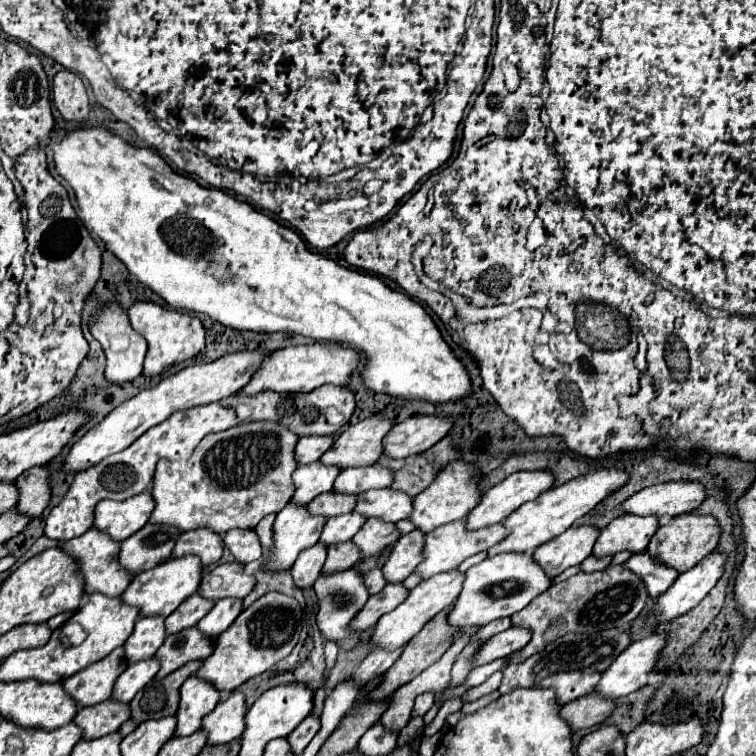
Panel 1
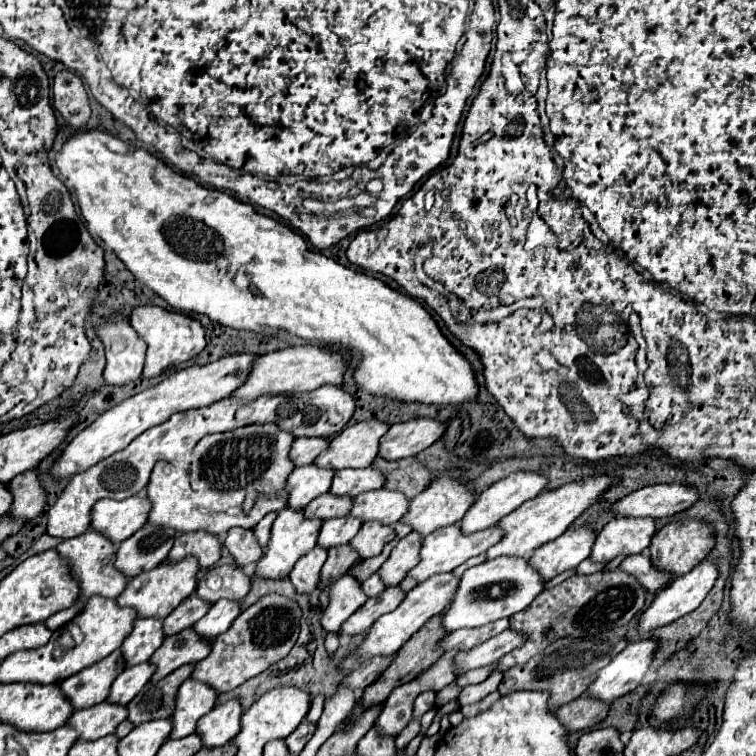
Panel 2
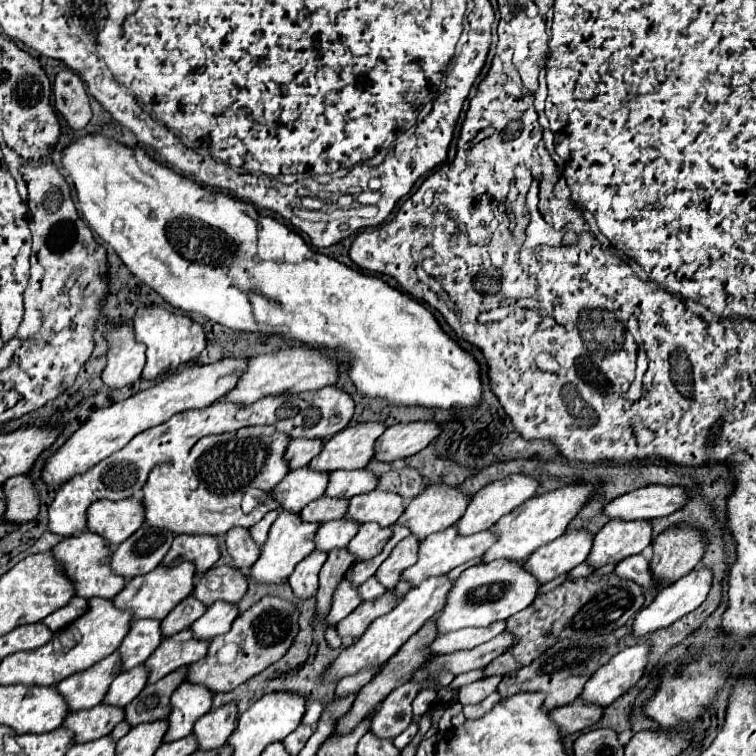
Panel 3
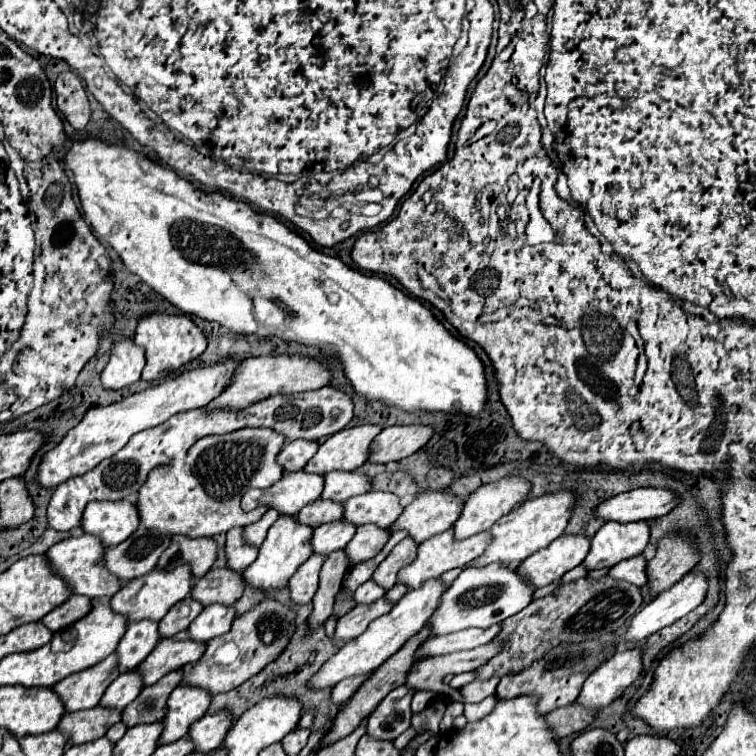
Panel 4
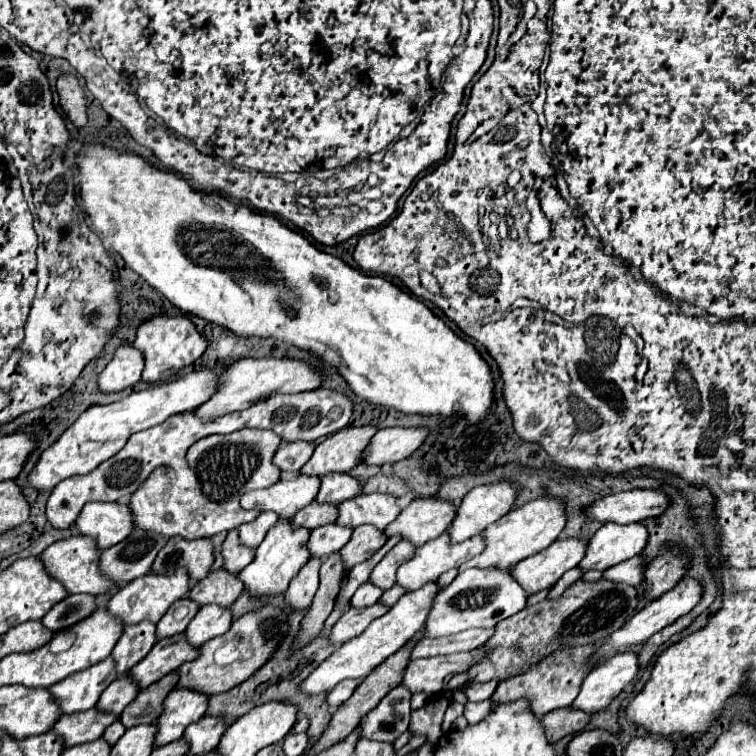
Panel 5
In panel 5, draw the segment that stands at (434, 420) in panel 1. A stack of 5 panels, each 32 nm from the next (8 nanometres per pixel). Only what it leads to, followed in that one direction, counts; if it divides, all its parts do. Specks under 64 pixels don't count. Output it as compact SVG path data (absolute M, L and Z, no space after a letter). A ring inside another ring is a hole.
M384 428L364 452L366 464L396 464L416 452L428 436L426 428Z

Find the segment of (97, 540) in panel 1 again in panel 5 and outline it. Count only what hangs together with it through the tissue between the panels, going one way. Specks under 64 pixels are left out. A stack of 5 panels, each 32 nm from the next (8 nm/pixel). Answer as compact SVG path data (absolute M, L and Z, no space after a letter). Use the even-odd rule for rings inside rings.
M70 536L68 540L54 542L52 546L48 546L40 554L40 558L42 558L48 574L58 578L70 594L82 592L82 594L104 596L104 594L112 594L116 590L114 582L110 582L110 578L104 578L104 574L98 570L100 548L98 548L98 544L90 536Z

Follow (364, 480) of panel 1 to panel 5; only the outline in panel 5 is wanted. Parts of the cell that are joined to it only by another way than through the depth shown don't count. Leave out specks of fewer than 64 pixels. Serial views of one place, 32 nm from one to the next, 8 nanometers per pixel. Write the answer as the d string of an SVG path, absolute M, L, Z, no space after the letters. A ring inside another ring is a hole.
M330 472L322 478L322 488L318 492L318 502L340 504L348 498L362 494L362 480L344 472Z

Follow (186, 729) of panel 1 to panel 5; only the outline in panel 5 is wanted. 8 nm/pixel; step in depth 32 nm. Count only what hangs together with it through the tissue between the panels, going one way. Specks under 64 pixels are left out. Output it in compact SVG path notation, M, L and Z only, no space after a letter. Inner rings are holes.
M172 690L164 700L164 712L158 718L158 734L154 744L164 746L184 736L186 726L198 722L208 708L208 696L198 690Z

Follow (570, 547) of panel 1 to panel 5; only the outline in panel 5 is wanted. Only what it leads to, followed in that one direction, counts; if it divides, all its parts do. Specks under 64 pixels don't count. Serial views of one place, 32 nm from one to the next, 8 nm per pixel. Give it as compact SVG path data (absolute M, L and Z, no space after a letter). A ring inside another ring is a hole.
M558 538L532 558L518 562L512 568L512 574L528 594L540 592L554 586L564 572L578 566L586 554L586 546L588 540L582 538Z

